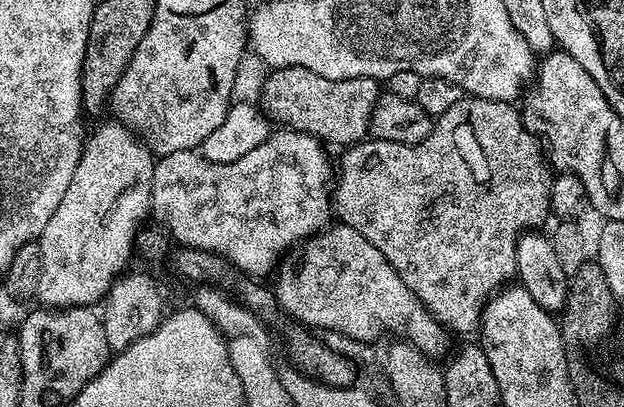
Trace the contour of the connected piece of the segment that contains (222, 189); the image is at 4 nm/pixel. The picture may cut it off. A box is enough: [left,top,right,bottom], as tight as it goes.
[150,128,334,280]

